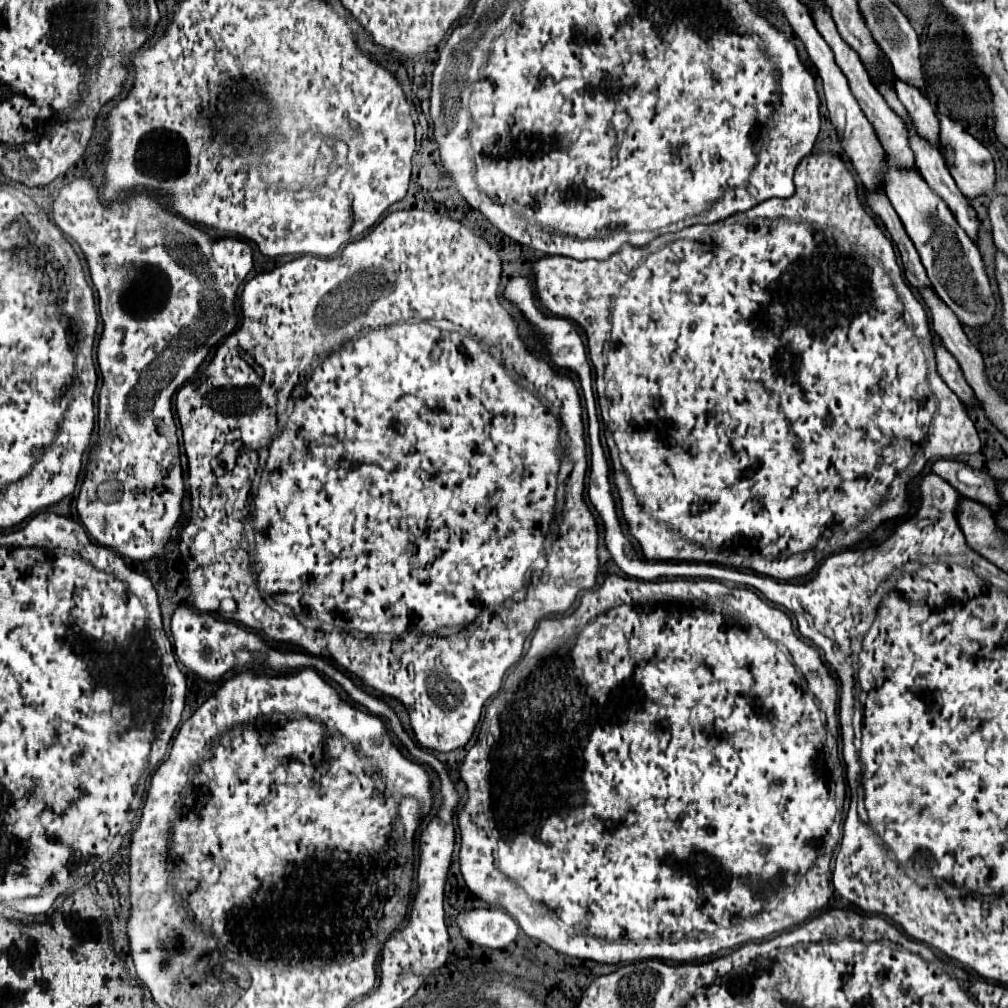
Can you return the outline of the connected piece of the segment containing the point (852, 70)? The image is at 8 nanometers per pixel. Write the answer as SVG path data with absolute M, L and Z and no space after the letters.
M814 2L812 8L814 8L814 22L816 22L818 32L822 34L822 38L826 40L826 44L832 48L832 52L836 56L836 64L840 66L840 70L844 72L844 76L848 78L850 90L852 90L854 98L858 100L860 108L864 110L866 118L874 124L874 128L878 132L878 138L880 138L886 154L890 156L890 160L896 162L896 166L910 166L912 170L918 170L918 166L914 166L914 154L910 150L910 142L906 142L906 126L902 126L902 118L898 118L894 114L894 110L890 110L890 106L886 106L886 100L882 98L882 94L878 94L876 86L870 82L870 76L868 76L866 68L862 66L862 62L858 60L858 54L854 54L854 50L850 50L850 46L846 46L846 42L840 38L836 26L834 26L834 20L830 18L830 12L822 6L822 2Z

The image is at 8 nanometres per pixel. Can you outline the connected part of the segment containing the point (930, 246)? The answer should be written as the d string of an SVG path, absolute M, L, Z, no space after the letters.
M886 158L886 196L898 212L910 240L914 242L920 260L936 294L958 314L958 320L968 328L982 328L996 314L996 298L986 276L986 268L978 248L954 220L944 200L926 186L926 180L912 170L898 170Z

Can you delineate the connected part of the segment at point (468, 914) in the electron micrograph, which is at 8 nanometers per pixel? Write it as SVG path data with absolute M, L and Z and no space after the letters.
M500 908L462 910L456 924L464 940L486 948L504 948L518 934L516 922Z

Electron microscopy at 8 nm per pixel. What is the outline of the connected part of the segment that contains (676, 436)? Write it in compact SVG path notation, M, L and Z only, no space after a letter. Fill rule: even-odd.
M808 154L806 158L802 158L802 162L798 164L798 170L794 172L794 184L796 184L796 194L788 200L766 200L766 202L762 202L762 206L754 206L754 210L746 210L746 214L734 214L734 218L726 218L726 220L710 224L710 226L696 224L696 226L684 228L676 234L664 234L664 236L654 238L648 246L626 244L620 248L624 252L620 252L608 260L584 260L584 262L580 262L580 260L572 260L568 256L544 256L544 258L536 260L532 266L534 280L536 280L536 298L540 300L540 304L546 310L550 310L554 316L574 320L588 334L588 354L590 354L590 360L596 368L596 386L604 386L604 394L606 394L606 400L610 404L608 430L616 442L618 460L622 462L620 472L616 472L616 476L614 476L614 484L616 484L618 494L620 494L622 514L624 514L624 520L630 528L630 534L638 540L638 544L640 544L640 548L648 560L710 562L710 564L730 566L730 568L738 568L738 570L752 570L752 572L770 576L774 580L794 580L794 578L808 576L810 572L814 572L818 568L818 564L824 558L828 558L830 554L836 554L844 548L850 548L852 544L866 538L870 534L870 530L874 530L874 526L882 524L882 520L880 522L868 522L868 516L872 516L876 520L876 516L880 514L880 512L874 512L878 504L882 504L884 500L890 500L890 498L898 498L898 494L902 494L902 498L906 498L908 484L924 468L924 466L918 466L918 462L910 462L910 458L916 456L918 448L930 450L930 458L954 458L961 454L976 454L982 446L978 432L974 428L974 422L970 420L966 408L962 406L958 396L946 386L946 382L940 378L940 374L936 370L933 335L927 313L904 281L902 270L896 264L892 242L882 234L882 230L878 228L874 218L866 212L866 208L862 208L862 200L858 196L858 184L854 180L852 172L842 162L842 158L832 156L832 154ZM720 226L724 226L728 232L728 234L724 234L724 242L720 238ZM670 250L686 250L686 254L670 254ZM658 380L664 380L664 386L660 386Z

